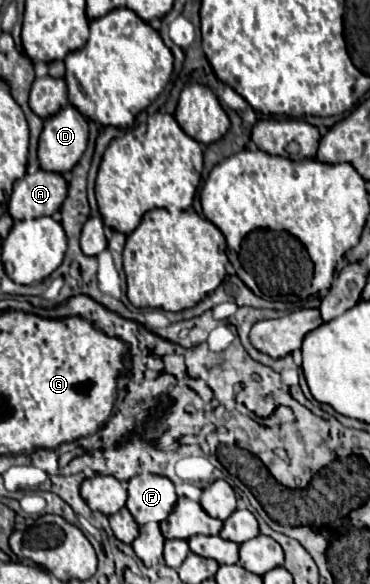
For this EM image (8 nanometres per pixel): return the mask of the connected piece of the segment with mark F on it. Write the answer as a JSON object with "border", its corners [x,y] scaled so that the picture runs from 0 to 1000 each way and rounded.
{"border":[[[373,812],[346,822],[341,870],[373,897],[438,894],[476,863],[476,842],[459,818],[432,812]]]}

